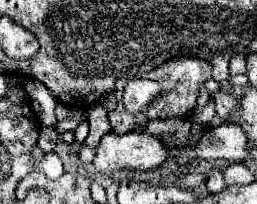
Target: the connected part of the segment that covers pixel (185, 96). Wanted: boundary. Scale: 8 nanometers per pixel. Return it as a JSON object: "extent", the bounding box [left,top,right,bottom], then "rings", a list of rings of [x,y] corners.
{"extent":[109,57,211,133],"rings":[[[179,57],[179,59],[171,59],[159,67],[155,67],[153,71],[149,71],[145,77],[157,81],[161,85],[161,93],[159,99],[153,99],[149,105],[145,105],[141,111],[137,113],[127,113],[121,95],[123,94],[126,79],[121,77],[115,83],[114,95],[117,101],[117,111],[109,113],[109,121],[111,121],[111,129],[115,133],[127,133],[133,129],[133,125],[145,125],[151,119],[167,119],[167,117],[185,117],[197,101],[199,95],[199,83],[211,79],[211,63],[203,61],[203,59],[195,59],[195,57]]]}

